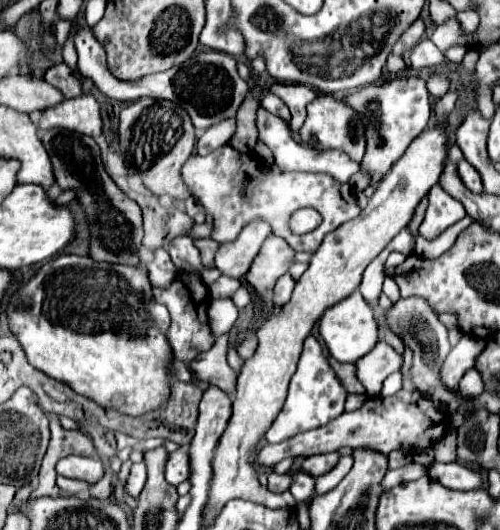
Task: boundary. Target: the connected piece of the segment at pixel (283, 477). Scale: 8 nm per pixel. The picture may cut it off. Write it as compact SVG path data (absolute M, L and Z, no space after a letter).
M274 472L268 474L268 488L272 492L280 494L280 492L290 490L290 486L292 486L292 476L290 474L274 474Z

